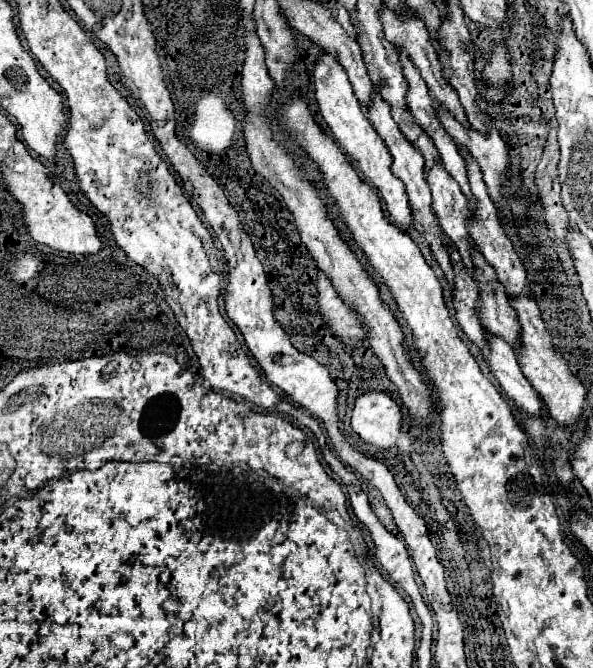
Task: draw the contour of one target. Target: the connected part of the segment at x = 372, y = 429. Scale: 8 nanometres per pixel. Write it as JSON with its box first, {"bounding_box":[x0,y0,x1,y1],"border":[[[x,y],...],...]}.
{"bounding_box":[352,392,402,448],"border":[[[384,392],[362,394],[352,410],[352,430],[376,448],[392,448],[402,430],[400,406]]]}

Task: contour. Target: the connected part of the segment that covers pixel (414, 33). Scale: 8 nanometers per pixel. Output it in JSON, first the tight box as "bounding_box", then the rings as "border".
{"bounding_box":[382,8,472,128],"border":[[[384,8],[384,10],[382,10],[382,22],[384,22],[386,38],[388,38],[398,50],[404,50],[404,52],[408,54],[408,58],[414,62],[414,66],[416,66],[418,72],[422,74],[424,82],[428,84],[428,90],[430,90],[430,94],[434,96],[434,100],[436,100],[440,106],[444,106],[464,128],[472,128],[470,122],[468,122],[468,118],[466,118],[466,112],[464,112],[464,108],[462,108],[462,104],[460,104],[458,94],[454,92],[454,88],[448,84],[448,80],[446,80],[444,74],[442,74],[442,64],[440,64],[440,60],[438,60],[438,52],[436,52],[436,48],[432,46],[428,34],[426,34],[426,28],[424,28],[424,24],[422,24],[422,20],[418,20],[418,18],[406,18],[406,22],[402,22],[400,18],[394,16],[392,10],[386,10],[386,8]]]}

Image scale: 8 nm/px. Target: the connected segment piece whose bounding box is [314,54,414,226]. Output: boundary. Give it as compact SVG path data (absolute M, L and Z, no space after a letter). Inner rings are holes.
M324 54L316 62L314 86L316 86L316 100L318 100L318 106L320 106L320 112L326 120L326 124L330 126L332 138L340 144L344 154L348 154L354 162L358 162L358 170L362 172L362 176L370 184L374 184L374 188L378 188L378 194L386 204L390 220L396 226L412 226L414 218L412 218L406 186L402 182L398 182L398 178L392 174L390 152L386 150L386 144L382 142L382 138L374 132L368 118L362 114L362 108L360 108L360 102L354 96L352 84L348 80L344 68L334 58L334 54Z

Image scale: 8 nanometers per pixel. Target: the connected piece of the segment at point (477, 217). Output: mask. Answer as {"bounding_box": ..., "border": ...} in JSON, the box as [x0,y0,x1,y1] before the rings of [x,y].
{"bounding_box":[460,148,532,298],"border":[[[460,148],[460,152],[462,152],[462,156],[466,158],[466,164],[468,164],[468,178],[470,178],[472,194],[478,198],[476,204],[470,204],[472,212],[474,212],[474,224],[470,226],[470,234],[472,234],[472,238],[476,240],[478,250],[482,252],[482,256],[486,258],[486,262],[490,262],[490,266],[496,268],[498,278],[500,278],[500,282],[506,286],[506,292],[510,294],[510,298],[516,298],[518,294],[524,294],[524,296],[532,298],[532,282],[530,282],[530,278],[528,278],[528,270],[524,268],[524,264],[522,264],[520,256],[518,256],[518,252],[514,250],[510,238],[506,236],[506,232],[504,232],[504,228],[502,228],[502,222],[500,222],[498,212],[496,212],[496,206],[492,204],[492,200],[490,200],[490,196],[488,196],[488,192],[486,192],[486,184],[484,184],[484,180],[482,180],[482,172],[480,172],[478,164],[466,154],[466,150]]]}

